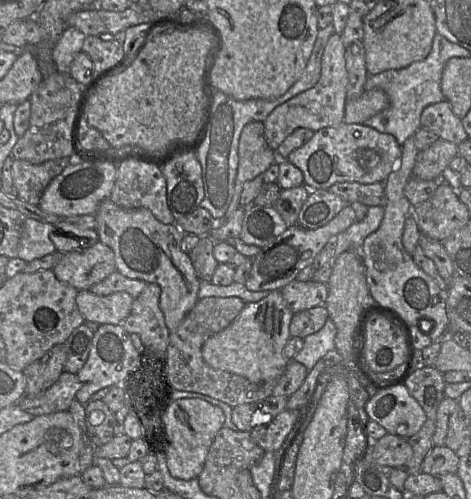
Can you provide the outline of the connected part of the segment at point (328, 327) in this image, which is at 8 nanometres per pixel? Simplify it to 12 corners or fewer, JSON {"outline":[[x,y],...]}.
{"outline":[[328,318],[304,338],[293,359],[310,371],[335,350],[335,324]]}

